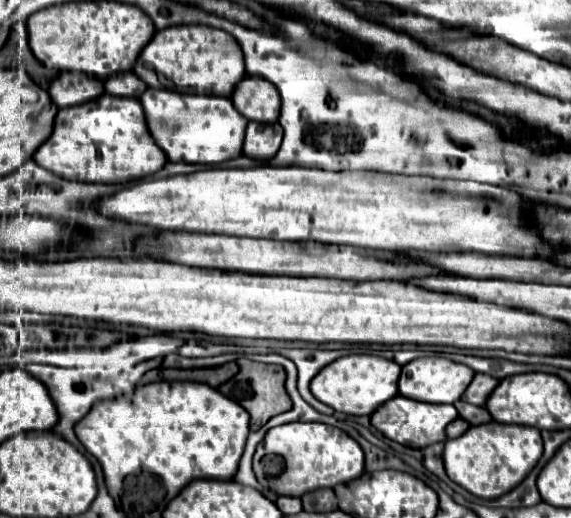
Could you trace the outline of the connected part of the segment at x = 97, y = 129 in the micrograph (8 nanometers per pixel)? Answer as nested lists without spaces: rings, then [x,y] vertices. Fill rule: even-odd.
[[[101,95],[89,103],[83,103],[81,107],[59,109],[53,135],[35,151],[33,159],[37,165],[53,171],[55,175],[85,183],[129,183],[157,173],[167,163],[167,155],[157,147],[157,143],[153,143],[153,137],[145,127],[140,100],[115,95]]]

